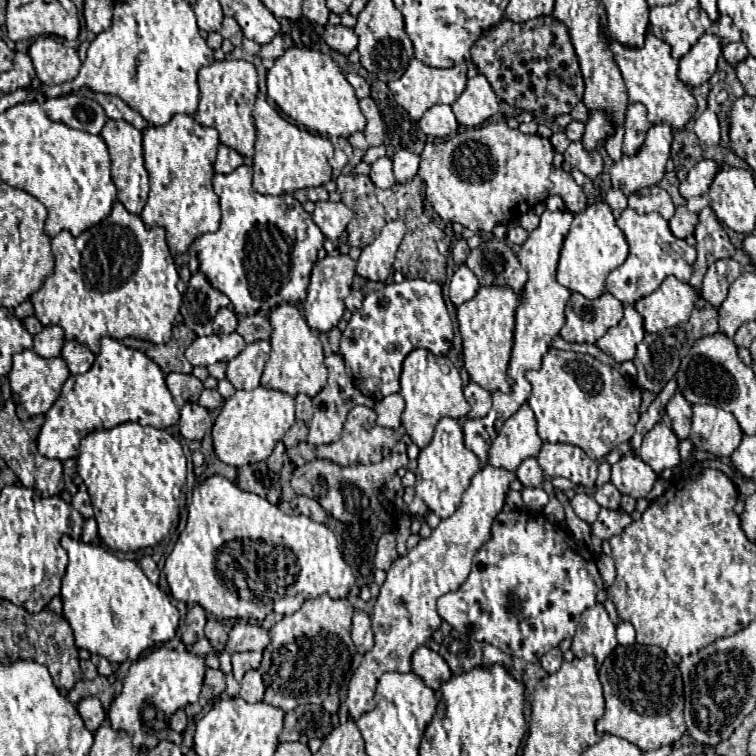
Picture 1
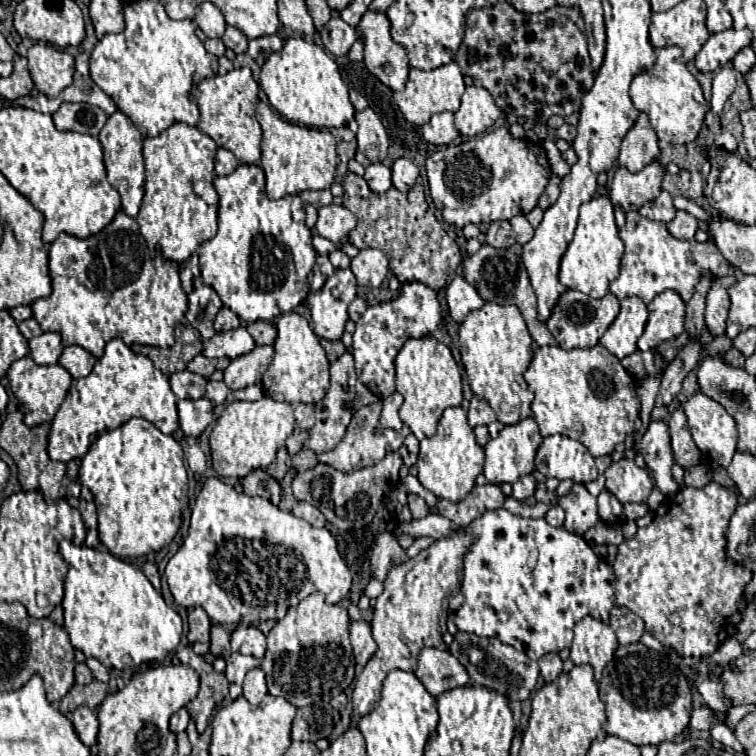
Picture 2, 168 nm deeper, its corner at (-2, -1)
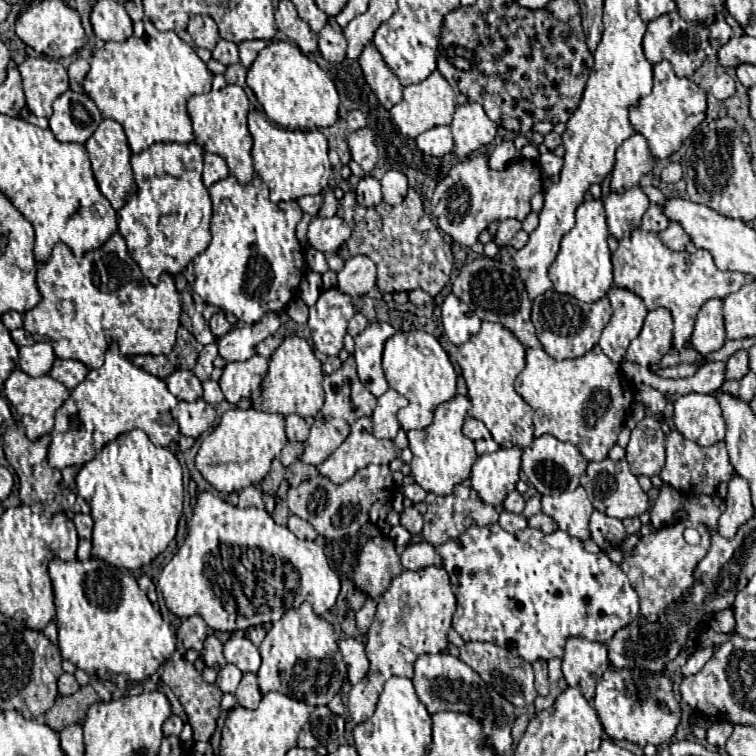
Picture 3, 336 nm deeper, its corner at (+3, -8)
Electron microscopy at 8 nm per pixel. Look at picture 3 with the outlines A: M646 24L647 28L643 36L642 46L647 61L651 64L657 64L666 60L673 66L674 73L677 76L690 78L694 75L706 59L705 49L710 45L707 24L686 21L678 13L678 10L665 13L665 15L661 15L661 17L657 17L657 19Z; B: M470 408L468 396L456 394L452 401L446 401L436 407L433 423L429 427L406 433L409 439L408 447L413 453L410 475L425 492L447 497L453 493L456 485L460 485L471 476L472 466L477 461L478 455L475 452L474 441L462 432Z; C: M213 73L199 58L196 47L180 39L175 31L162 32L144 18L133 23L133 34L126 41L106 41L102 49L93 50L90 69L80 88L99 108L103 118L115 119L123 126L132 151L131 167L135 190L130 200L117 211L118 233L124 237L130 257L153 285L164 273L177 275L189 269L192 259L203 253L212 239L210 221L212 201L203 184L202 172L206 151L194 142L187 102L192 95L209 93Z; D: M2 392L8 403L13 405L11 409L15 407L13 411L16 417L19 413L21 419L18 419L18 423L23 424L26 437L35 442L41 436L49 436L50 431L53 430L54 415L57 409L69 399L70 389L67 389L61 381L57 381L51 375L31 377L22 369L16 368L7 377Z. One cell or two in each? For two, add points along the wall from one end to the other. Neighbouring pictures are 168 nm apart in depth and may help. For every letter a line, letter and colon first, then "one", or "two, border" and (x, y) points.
A: one
B: one
C: two, border (193, 142), (158, 141), (132, 154)
D: one

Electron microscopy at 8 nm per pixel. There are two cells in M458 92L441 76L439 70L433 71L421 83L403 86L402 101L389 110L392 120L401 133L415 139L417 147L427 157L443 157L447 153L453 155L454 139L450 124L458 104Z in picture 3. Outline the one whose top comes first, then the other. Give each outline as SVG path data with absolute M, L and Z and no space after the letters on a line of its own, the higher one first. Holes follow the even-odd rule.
M435 70L421 83L403 86L402 101L393 105L389 113L401 133L416 139L418 135L421 135L427 129L431 129L431 127L450 126L453 113L458 104L458 94L454 87L441 76L439 70Z
M439 125L431 127L418 135L415 139L417 147L427 157L443 157L447 153L453 155L454 139L451 128L448 125Z

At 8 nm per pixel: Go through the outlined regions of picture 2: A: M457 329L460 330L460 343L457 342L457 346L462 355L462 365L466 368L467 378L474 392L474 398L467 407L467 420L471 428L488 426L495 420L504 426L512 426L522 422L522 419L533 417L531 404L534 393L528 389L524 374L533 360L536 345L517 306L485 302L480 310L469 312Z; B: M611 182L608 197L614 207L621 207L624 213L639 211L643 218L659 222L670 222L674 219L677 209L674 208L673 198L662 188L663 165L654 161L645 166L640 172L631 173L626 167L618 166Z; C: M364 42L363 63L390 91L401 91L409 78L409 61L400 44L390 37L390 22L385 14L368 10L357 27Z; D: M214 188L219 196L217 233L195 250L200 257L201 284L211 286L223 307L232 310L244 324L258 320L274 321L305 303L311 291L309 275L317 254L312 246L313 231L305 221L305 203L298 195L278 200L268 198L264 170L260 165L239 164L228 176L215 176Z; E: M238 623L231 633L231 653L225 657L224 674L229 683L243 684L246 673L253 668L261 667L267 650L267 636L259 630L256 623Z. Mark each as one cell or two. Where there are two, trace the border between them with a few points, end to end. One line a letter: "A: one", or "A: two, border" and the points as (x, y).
A: two, border (474, 397), (483, 399), (497, 419)
B: two, border (662, 188), (657, 196), (648, 201), (639, 211)
C: one
D: one
E: two, border (231, 653), (238, 651), (260, 659)

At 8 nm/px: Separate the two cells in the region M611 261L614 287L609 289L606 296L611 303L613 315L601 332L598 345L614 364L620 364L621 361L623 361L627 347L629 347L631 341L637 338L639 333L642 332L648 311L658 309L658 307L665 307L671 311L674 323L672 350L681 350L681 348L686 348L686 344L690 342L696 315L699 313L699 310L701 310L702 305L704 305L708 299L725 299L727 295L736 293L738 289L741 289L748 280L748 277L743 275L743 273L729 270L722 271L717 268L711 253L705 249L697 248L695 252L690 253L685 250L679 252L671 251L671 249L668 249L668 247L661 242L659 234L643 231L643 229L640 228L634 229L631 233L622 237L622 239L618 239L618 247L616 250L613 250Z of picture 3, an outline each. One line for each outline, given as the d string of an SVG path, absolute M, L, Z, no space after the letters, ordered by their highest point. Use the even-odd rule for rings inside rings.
M640 228L634 229L622 239L618 239L618 247L613 250L611 261L614 287L620 287L620 289L627 289L635 293L643 300L648 311L658 309L658 307L665 307L671 311L674 323L672 350L686 348L686 344L690 342L690 337L694 330L696 315L708 299L725 299L727 295L736 293L738 289L741 289L748 280L748 277L743 275L743 273L729 270L722 271L717 268L711 253L705 249L697 248L695 252L690 253L685 250L679 252L671 251L661 242L659 234L643 231Z
M611 287L606 296L613 315L601 332L598 345L614 364L620 364L631 341L642 332L648 309L642 299L627 289Z

